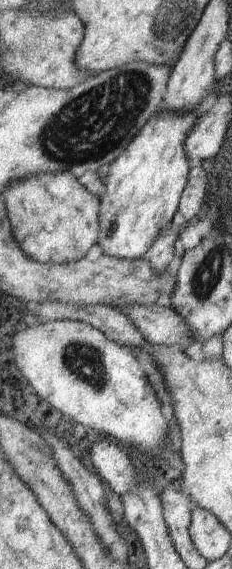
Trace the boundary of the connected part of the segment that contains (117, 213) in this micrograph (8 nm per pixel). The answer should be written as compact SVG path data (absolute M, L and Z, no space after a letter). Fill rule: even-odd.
M159 112L147 121L141 133L105 177L105 195L100 198L100 235L98 245L103 254L125 261L145 259L147 249L159 231L171 223L189 179L189 160L183 141L194 129L197 113Z

